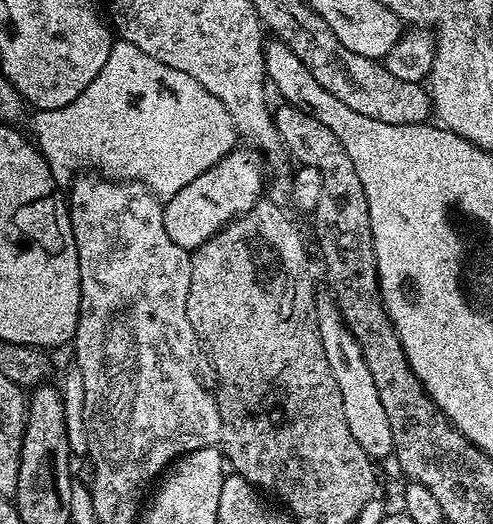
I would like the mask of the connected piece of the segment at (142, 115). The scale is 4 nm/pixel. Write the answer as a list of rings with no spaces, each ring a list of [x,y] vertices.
[[[123,40],[113,41],[110,56],[102,72],[94,78],[70,104],[53,110],[36,110],[32,130],[36,133],[35,145],[43,154],[56,185],[71,187],[80,162],[84,166],[97,166],[99,173],[109,180],[121,183],[141,182],[161,199],[173,198],[178,188],[186,188],[190,180],[198,180],[214,164],[218,164],[237,145],[238,135],[222,100],[186,72],[146,56],[142,48]]]

